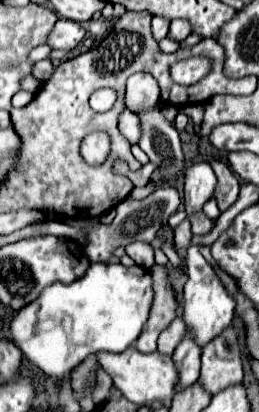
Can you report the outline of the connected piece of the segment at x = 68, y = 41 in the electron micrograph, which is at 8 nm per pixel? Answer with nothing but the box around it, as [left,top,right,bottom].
[48,18,86,50]

